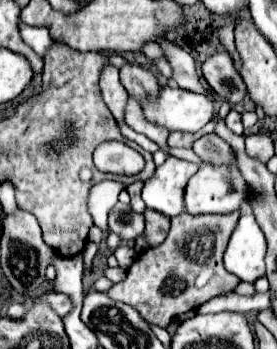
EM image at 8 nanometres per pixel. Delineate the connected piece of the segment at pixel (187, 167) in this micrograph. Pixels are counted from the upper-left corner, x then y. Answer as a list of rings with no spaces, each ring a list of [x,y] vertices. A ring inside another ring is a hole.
[[[169,156],[143,186],[143,202],[169,218],[183,212],[183,190],[199,164]]]

